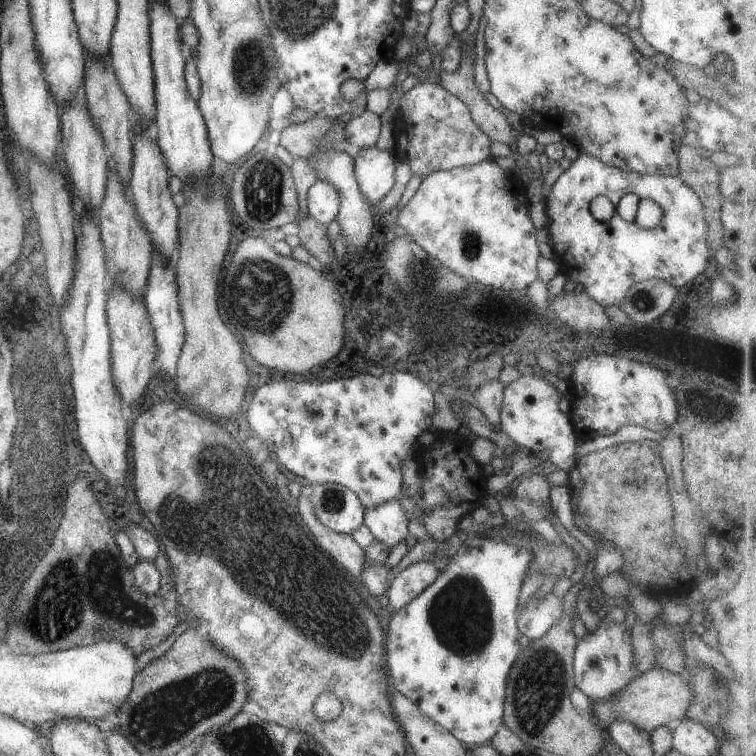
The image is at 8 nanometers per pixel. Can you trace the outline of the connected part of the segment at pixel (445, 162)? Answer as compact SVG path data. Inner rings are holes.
M431 80L416 83L400 98L399 109L393 120L393 135L398 152L404 152L413 176L429 175L439 170L450 170L454 167L478 164L493 158L491 155L491 140L474 124L470 109L453 94L450 94L443 83Z

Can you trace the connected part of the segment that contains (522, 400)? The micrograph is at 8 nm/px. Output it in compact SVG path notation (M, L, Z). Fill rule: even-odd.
M535 370L521 375L512 384L505 385L500 411L501 428L514 444L528 448L532 454L544 450L550 452L549 458L553 463L569 473L577 464L574 450L578 438L568 412L563 411L559 406L561 397L554 384L541 377Z

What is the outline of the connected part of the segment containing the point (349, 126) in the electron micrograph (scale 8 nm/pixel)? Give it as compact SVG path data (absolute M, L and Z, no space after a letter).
M366 109L362 114L356 115L344 125L344 134L348 136L350 144L358 150L366 146L374 146L380 136L380 116Z

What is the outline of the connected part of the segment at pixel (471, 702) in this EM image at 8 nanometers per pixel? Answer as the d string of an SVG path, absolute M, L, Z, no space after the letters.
M472 535L467 541L463 542L457 552L450 559L450 562L439 572L438 578L425 588L416 598L413 598L404 608L400 608L392 614L392 620L388 624L387 643L386 643L386 666L389 683L392 688L400 692L402 696L406 696L419 709L426 714L428 718L437 722L451 732L460 743L467 748L488 744L498 729L503 725L503 713L506 693L506 680L510 668L514 661L518 658L521 644L518 642L518 634L520 630L517 627L517 611L518 598L520 596L520 588L528 574L528 566L532 562L532 558L536 558L530 550L526 548L518 548L516 544L506 543L504 539L491 539L486 536Z

